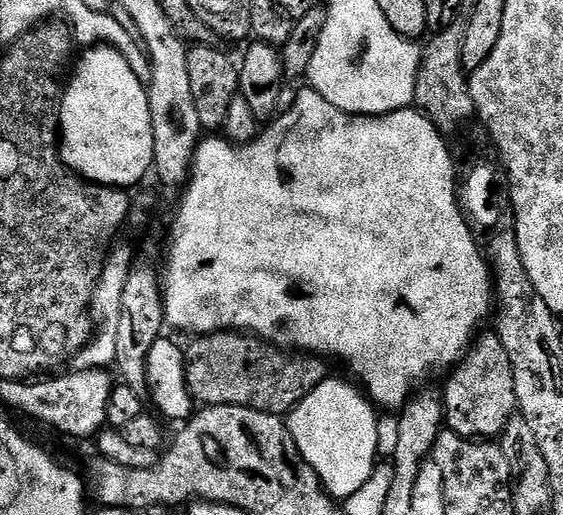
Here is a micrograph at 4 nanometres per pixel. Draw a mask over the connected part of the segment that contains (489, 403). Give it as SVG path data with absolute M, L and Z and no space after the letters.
M480 332L459 364L450 370L451 378L441 389L443 419L446 428L457 435L472 439L495 439L500 436L505 423L516 416L513 367L498 332Z

